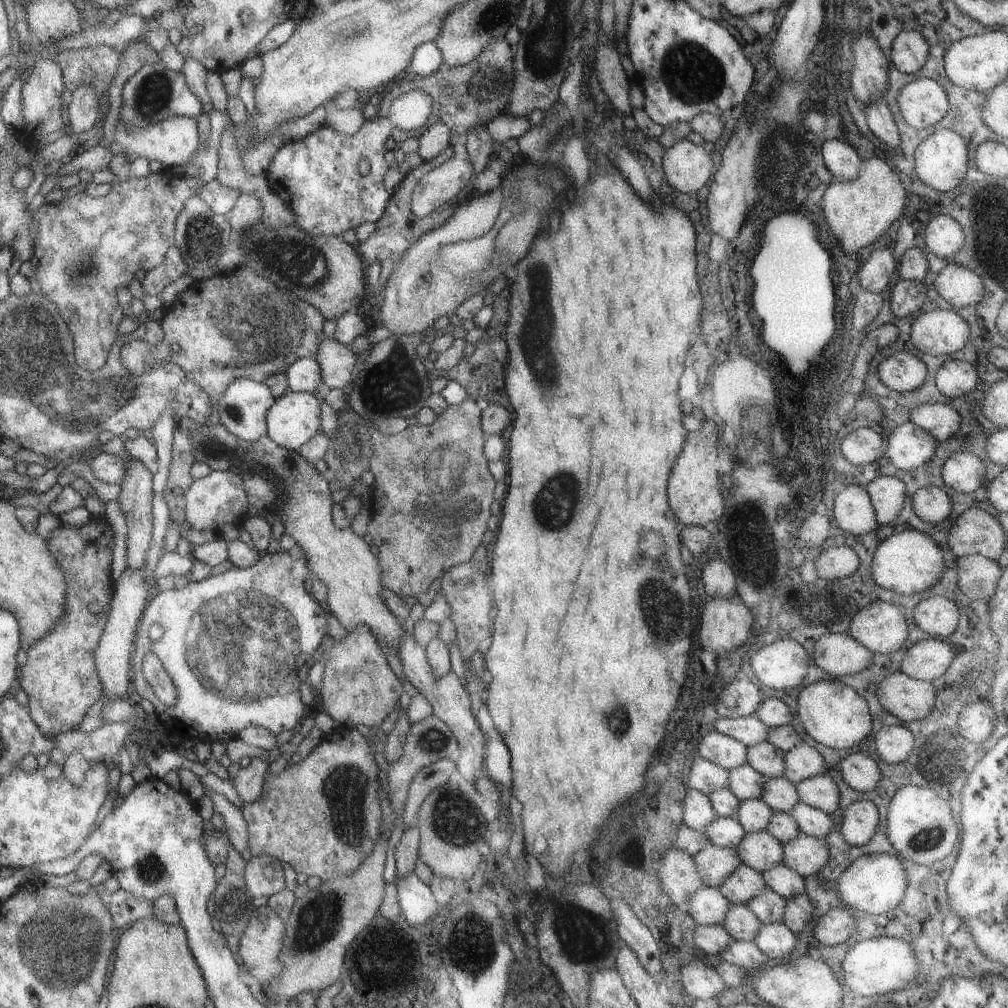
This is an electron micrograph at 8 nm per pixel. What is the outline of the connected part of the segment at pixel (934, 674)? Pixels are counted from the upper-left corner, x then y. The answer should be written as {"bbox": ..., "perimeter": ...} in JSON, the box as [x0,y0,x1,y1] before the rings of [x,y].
{"bbox":[899,638,953,682],"perimeter":[[[941,638],[919,640],[903,654],[899,672],[915,680],[933,682],[945,674],[945,670],[953,662],[953,656],[953,648]]]}

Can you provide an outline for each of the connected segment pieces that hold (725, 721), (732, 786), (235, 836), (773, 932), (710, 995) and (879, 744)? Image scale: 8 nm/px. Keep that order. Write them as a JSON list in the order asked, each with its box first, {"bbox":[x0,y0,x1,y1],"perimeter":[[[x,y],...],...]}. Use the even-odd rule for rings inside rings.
[{"bbox":[713,716,767,746],"perimeter":[[[745,716],[745,718],[717,718],[713,724],[715,732],[721,732],[723,736],[735,738],[743,746],[755,746],[767,740],[767,726],[755,716]]]},{"bbox":[727,764,765,802],"perimeter":[[[743,764],[735,770],[729,772],[729,784],[727,790],[739,798],[739,802],[743,800],[759,800],[763,794],[763,786],[765,786],[765,776],[755,772],[749,764]]]},{"bbox":[205,790,249,854],"perimeter":[[[205,790],[205,794],[209,794],[207,798],[213,804],[213,812],[221,814],[225,826],[223,830],[229,836],[229,842],[233,844],[233,848],[241,854],[245,848],[249,848],[249,838],[247,838],[247,822],[243,820],[243,814],[239,808],[235,808],[231,802],[227,802],[225,796],[215,794],[213,790]]]},{"bbox":[753,922,797,958],"perimeter":[[[783,922],[781,924],[763,924],[761,930],[757,932],[753,944],[767,956],[767,958],[783,958],[795,950],[797,944],[797,934],[791,932]]]},{"bbox":[679,962,725,1000],"perimeter":[[[693,962],[681,968],[679,990],[685,990],[689,1000],[713,1000],[725,990],[725,984],[713,968]]]},{"bbox":[873,726,913,764],"perimeter":[[[885,726],[873,738],[873,748],[881,760],[887,764],[903,762],[913,748],[911,730],[905,726]]]}]

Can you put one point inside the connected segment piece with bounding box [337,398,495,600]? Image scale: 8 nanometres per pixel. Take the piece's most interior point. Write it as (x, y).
(429, 505)

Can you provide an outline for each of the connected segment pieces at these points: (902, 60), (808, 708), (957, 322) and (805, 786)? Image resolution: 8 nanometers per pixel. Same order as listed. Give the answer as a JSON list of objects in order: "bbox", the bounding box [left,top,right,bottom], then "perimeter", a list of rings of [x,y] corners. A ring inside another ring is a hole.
[{"bbox":[889,32,929,74],"perimeter":[[[899,32],[889,48],[891,64],[903,74],[915,74],[927,62],[929,42],[919,32]]]},{"bbox":[795,680,871,748],"perimeter":[[[819,680],[805,686],[797,696],[795,714],[803,730],[819,744],[829,748],[851,748],[857,746],[867,734],[871,734],[871,712],[863,696],[859,696],[853,688],[839,684],[839,680]]]},{"bbox":[911,310,969,356],"perimeter":[[[933,310],[919,314],[911,326],[913,346],[929,356],[953,356],[969,340],[967,322],[953,310]]]},{"bbox":[795,772,841,814],"perimeter":[[[831,772],[807,778],[807,780],[799,782],[795,788],[797,788],[797,796],[799,796],[801,804],[807,804],[811,808],[833,814],[841,806],[839,788],[833,784]]]}]

